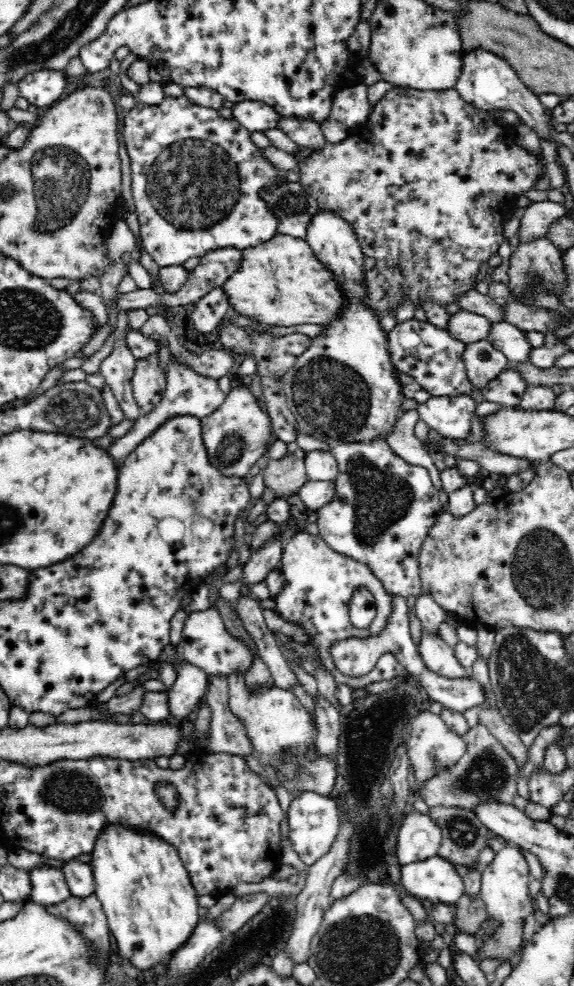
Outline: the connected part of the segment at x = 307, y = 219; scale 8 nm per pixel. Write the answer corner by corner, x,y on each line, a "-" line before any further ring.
300,183
286,184
263,193
266,203
278,216
278,233
306,240
308,226
319,212
316,199

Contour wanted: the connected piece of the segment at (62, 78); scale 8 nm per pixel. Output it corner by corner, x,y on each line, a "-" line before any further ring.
40,69
28,73
17,83
21,95
37,108
50,107
62,99
69,78
60,69

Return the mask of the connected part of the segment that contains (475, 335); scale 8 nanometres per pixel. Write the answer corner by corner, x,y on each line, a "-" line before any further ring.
459,310
449,314
444,330
456,340
470,344
484,340
490,330
491,321
481,314

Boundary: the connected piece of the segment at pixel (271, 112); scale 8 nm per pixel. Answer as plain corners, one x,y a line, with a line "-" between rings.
256,100
238,102
233,108
233,119
254,132
268,132
278,128
281,115
268,104

